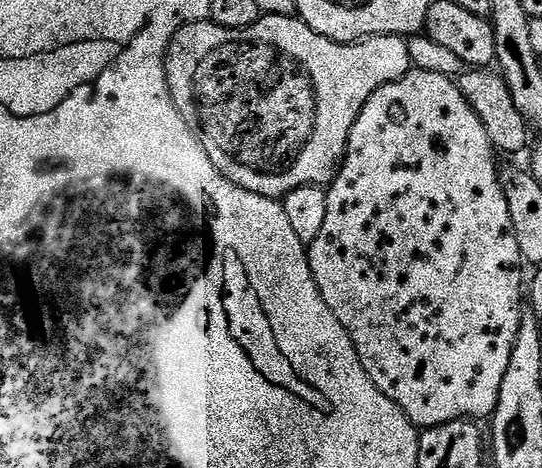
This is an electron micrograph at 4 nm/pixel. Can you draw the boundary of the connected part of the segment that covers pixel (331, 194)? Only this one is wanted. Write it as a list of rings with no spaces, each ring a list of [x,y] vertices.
[[[414,68],[401,80],[379,86],[365,104],[357,124],[347,141],[347,155],[327,190],[329,212],[325,212],[325,224],[308,249],[307,259],[313,272],[313,280],[321,292],[321,300],[329,304],[329,312],[337,316],[341,328],[349,332],[353,348],[373,384],[416,428],[440,426],[460,420],[490,419],[497,408],[497,396],[501,392],[501,380],[505,380],[505,368],[509,368],[509,355],[519,331],[521,309],[519,302],[525,298],[525,263],[517,248],[517,236],[513,232],[513,219],[509,217],[509,204],[499,183],[500,167],[495,166],[497,151],[485,132],[485,124],[473,112],[473,108],[459,90],[455,78],[446,78],[437,72],[425,72]]]

